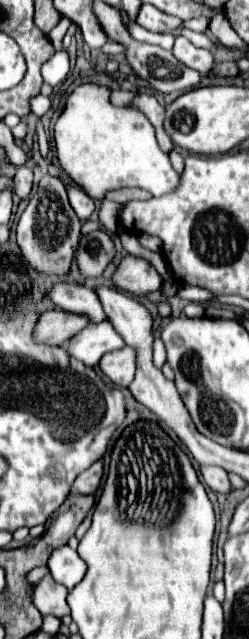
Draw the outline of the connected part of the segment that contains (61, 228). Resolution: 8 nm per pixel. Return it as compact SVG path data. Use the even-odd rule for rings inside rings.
M44 175L38 183L38 189L32 193L28 207L24 209L18 221L18 227L16 227L18 247L36 271L62 277L68 273L70 261L78 247L80 227L82 223L68 203L64 183L52 175Z

